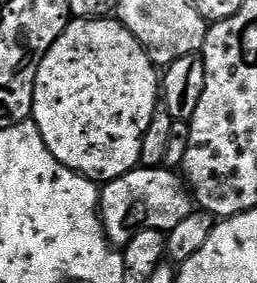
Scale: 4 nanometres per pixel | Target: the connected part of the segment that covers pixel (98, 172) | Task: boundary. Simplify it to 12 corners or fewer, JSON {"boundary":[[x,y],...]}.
{"boundary":[[73,18],[31,122],[103,185],[140,166],[162,79],[119,21]]}

